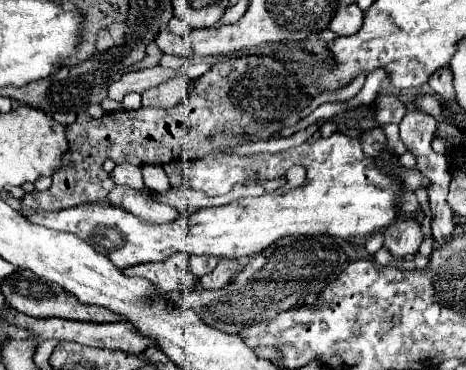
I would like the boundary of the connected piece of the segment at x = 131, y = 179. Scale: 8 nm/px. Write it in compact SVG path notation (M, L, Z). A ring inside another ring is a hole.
M118 163L114 167L114 171L110 173L110 179L114 181L114 185L124 185L124 187L132 187L132 189L144 187L140 167L136 167L132 163Z

